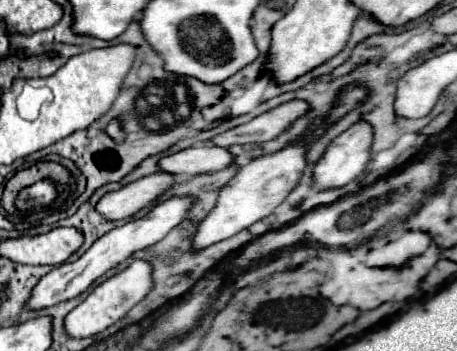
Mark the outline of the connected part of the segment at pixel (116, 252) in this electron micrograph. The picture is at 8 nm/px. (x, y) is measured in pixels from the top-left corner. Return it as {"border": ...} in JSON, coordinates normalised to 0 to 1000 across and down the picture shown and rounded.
{"border":[[[372,564],[354,581],[346,581],[328,610],[319,610],[306,627],[289,627],[263,650],[241,655],[232,672],[223,672],[219,684],[210,684],[201,695],[201,707],[171,735],[166,746],[140,746],[131,758],[123,758],[114,775],[105,775],[96,792],[88,792],[88,803],[74,815],[70,838],[61,843],[61,860],[53,866],[57,883],[92,883],[131,860],[144,860],[153,849],[175,843],[206,798],[214,798],[219,786],[228,786],[236,769],[254,764],[258,752],[267,752],[271,741],[280,741],[293,718],[315,712],[333,695],[341,695],[346,684],[354,684],[411,604],[411,593],[420,587],[420,564]]]}

